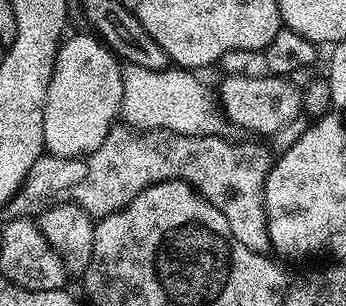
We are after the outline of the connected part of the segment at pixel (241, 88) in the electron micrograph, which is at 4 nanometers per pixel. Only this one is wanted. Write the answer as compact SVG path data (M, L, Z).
M271 74L264 77L232 77L225 76L221 80L222 88L216 95L220 105L221 114L227 124L235 123L246 131L255 131L255 136L274 135L281 127L286 127L302 111L302 96L299 88L290 84L291 80L286 77L275 77Z

